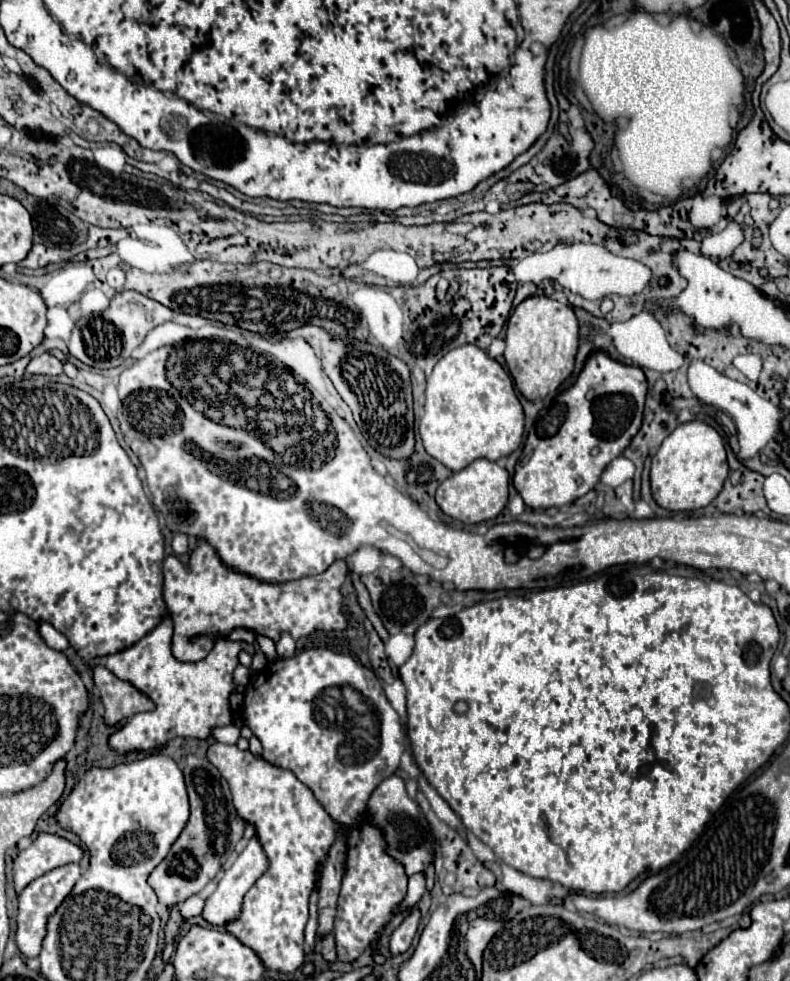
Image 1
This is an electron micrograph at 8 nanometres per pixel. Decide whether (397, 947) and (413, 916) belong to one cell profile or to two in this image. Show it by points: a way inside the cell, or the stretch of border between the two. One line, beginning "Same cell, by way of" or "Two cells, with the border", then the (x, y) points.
Same cell, by way of (397, 939)

